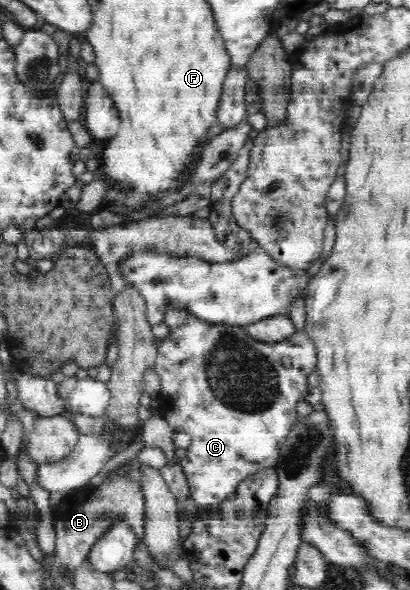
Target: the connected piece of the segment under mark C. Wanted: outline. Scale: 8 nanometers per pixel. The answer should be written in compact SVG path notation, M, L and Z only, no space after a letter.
M180 309L168 310L163 322L170 333L160 343L155 359L154 369L161 381L158 415L175 431L192 436L187 454L178 464L185 473L195 505L216 506L236 491L246 477L277 464L283 443L298 417L298 404L310 388L308 375L316 370L316 346L304 330L280 343L263 343L250 337L244 326L211 324Z

